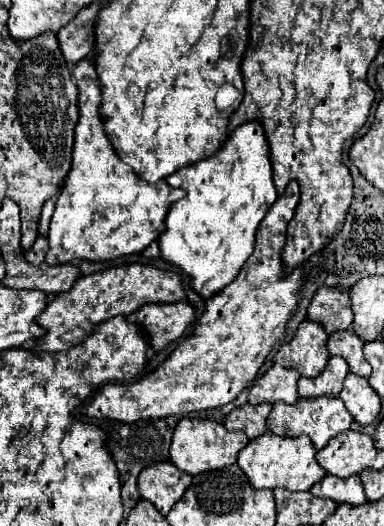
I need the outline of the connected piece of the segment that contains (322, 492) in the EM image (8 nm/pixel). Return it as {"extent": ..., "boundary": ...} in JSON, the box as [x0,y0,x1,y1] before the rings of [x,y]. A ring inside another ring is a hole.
{"extent":[312,474,368,504],"boundary":[[[326,474],[320,482],[312,486],[312,492],[322,498],[332,498],[334,502],[342,504],[364,504],[368,502],[360,476],[350,476],[350,478],[338,478],[332,474]]]}

